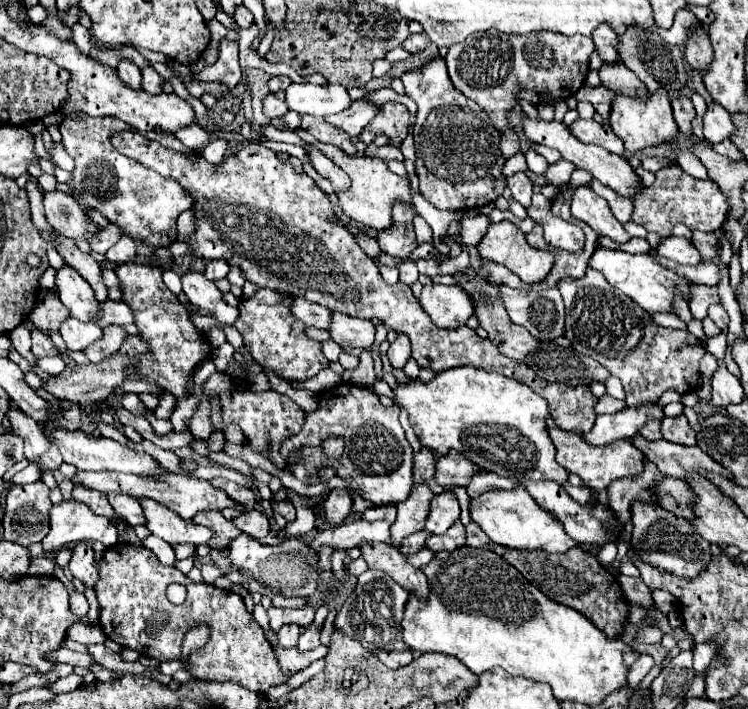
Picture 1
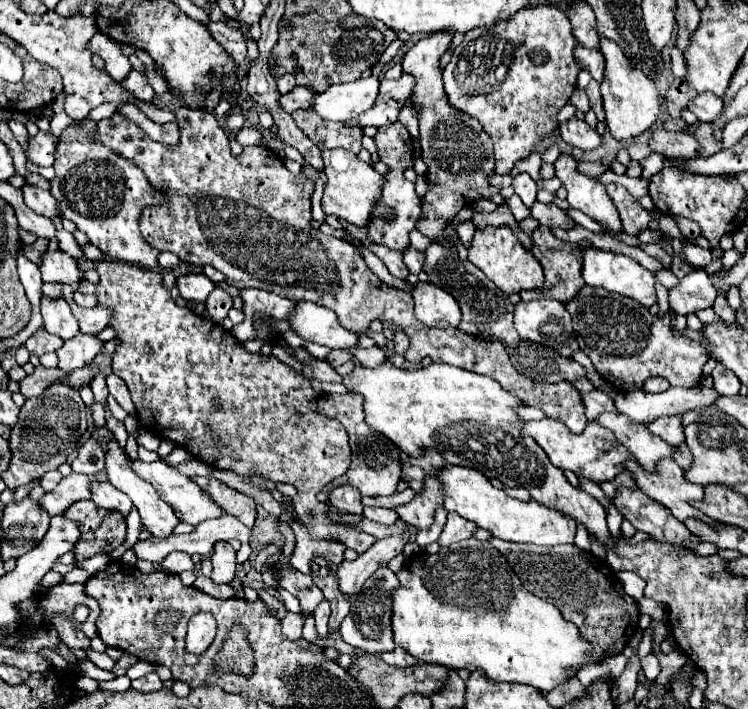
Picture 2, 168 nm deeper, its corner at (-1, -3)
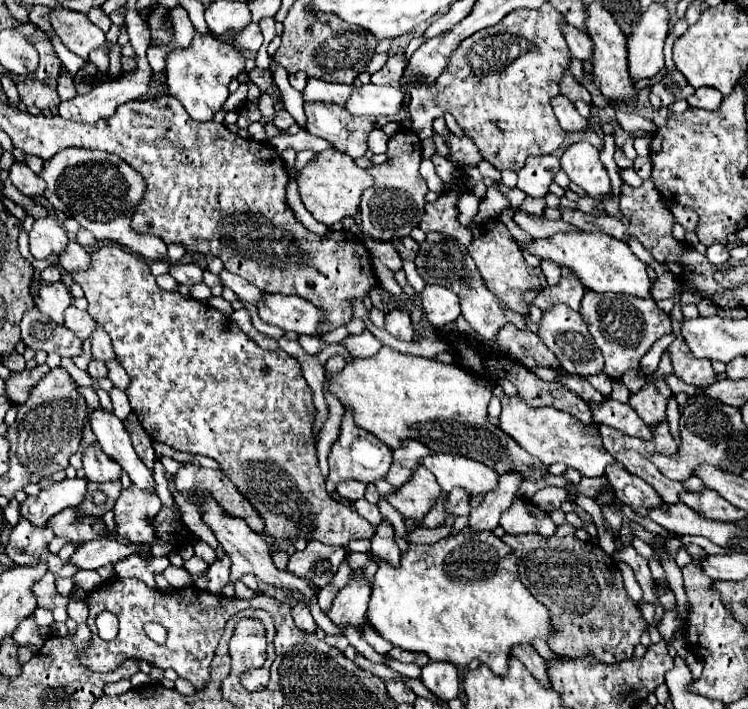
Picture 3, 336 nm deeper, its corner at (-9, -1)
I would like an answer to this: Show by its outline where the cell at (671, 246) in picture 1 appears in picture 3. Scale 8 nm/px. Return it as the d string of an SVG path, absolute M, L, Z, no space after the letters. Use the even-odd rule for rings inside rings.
M712 245L712 247L706 251L706 257L708 257L710 263L714 263L714 265L724 265L724 263L730 259L728 249L726 249L724 245Z

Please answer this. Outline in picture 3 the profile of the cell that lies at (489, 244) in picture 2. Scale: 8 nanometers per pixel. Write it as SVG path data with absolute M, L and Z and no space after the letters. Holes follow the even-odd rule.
M502 221L482 223L480 227L476 227L472 231L472 235L474 235L474 239L468 245L468 253L474 259L486 287L490 291L494 291L498 295L498 299L506 303L508 309L518 311L522 315L528 315L528 305L548 285L546 277L542 275L542 269L540 267L530 267L524 261L524 257L520 253L520 247L516 245L514 237L510 235L510 231L506 229L506 225Z

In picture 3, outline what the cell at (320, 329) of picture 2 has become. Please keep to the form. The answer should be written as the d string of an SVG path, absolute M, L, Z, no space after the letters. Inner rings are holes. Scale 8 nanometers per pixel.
M266 293L262 303L258 303L258 315L264 323L278 325L284 331L296 331L300 335L318 337L318 327L322 327L322 311L294 295Z

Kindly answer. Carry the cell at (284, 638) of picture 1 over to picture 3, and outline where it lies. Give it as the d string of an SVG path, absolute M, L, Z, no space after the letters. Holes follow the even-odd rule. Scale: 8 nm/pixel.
M296 603L292 607L292 619L294 619L296 627L302 629L302 631L306 631L306 633L314 633L316 631L316 621L310 615L310 609L304 603Z

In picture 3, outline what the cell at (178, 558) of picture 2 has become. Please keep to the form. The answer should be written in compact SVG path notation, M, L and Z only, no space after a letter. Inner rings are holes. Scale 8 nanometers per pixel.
M194 555L194 557L190 557L190 559L186 559L186 561L184 561L184 567L190 571L190 575L192 575L194 579L196 579L196 577L200 577L200 575L208 569L208 565L206 565L200 557L196 557L196 555Z

